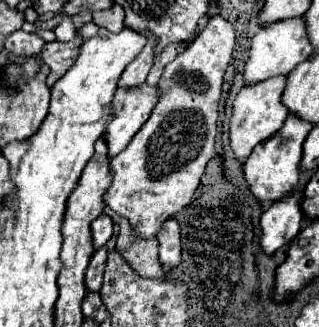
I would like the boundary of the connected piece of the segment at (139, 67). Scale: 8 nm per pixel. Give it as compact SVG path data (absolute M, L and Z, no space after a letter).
M146 34L146 36L148 36L148 46L142 50L142 54L138 54L126 66L126 70L122 72L122 76L118 80L120 88L138 88L138 86L142 86L146 82L146 74L148 74L148 70L152 66L152 46L156 42L156 40L152 40L150 34Z

